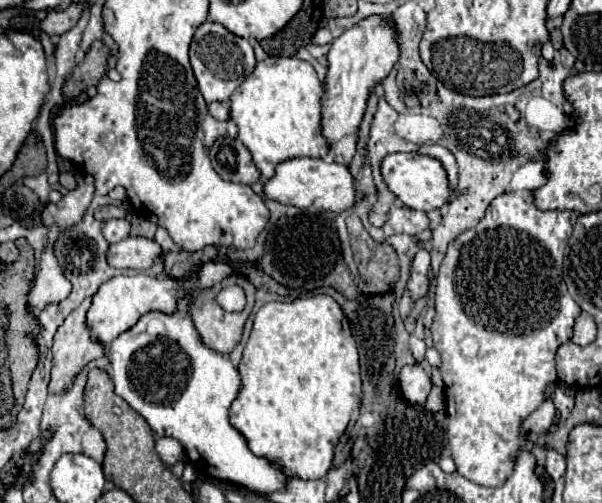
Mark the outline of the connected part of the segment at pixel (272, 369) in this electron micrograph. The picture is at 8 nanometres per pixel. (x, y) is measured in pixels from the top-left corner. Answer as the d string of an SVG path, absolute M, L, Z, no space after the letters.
M318 294L312 298L298 298L298 300L290 300L290 302L270 302L264 304L256 318L254 318L254 328L250 334L250 340L246 342L244 348L244 356L242 362L238 366L240 376L242 376L242 390L238 394L238 398L234 400L234 404L230 406L230 424L246 438L248 448L256 454L256 456L264 456L266 460L276 460L276 464L280 464L280 468L284 468L284 472L288 472L288 476L300 478L300 480L316 480L328 474L330 466L332 466L332 458L334 458L334 446L338 442L338 438L344 434L354 410L358 408L360 402L360 364L358 364L358 350L356 350L356 342L350 334L350 326L342 314L342 308L338 306L338 302L326 294Z

